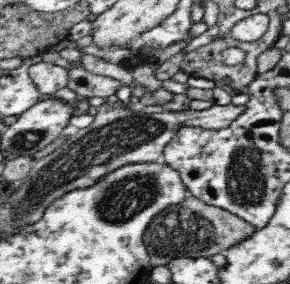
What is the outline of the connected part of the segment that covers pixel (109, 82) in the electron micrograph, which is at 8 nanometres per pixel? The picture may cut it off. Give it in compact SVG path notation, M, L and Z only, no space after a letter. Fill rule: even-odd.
M82 67L68 70L67 87L77 96L86 98L112 98L114 91L122 85L112 77L96 75Z

